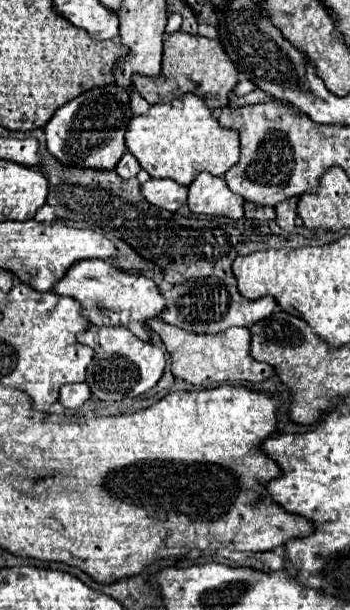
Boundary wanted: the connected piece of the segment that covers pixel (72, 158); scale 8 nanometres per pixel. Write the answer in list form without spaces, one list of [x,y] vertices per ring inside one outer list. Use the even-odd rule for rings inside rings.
[[[111,84],[93,88],[65,106],[61,106],[45,126],[45,142],[49,154],[53,154],[61,164],[73,168],[91,168],[91,170],[115,170],[117,162],[125,154],[125,132],[131,122],[129,94]]]

